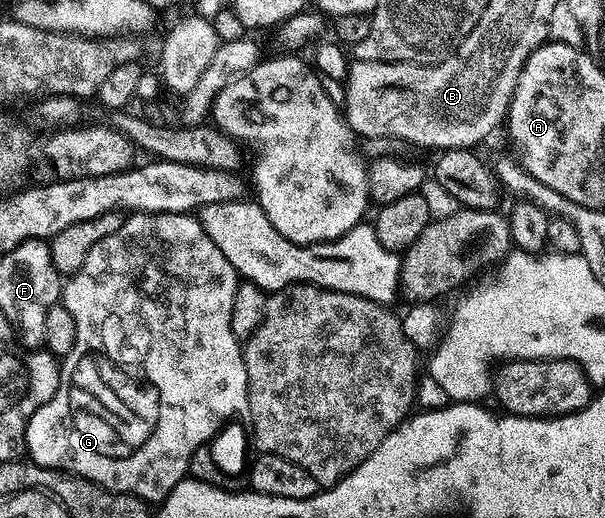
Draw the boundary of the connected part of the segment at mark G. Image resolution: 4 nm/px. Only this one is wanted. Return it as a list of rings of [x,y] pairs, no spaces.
[[[128,214],[123,220],[121,229],[117,229],[117,233],[109,233],[105,241],[99,241],[97,245],[93,245],[89,257],[85,257],[85,265],[81,265],[81,269],[77,269],[77,273],[62,284],[61,301],[65,309],[73,313],[73,321],[77,321],[77,341],[70,353],[62,356],[59,387],[53,393],[53,397],[45,401],[45,405],[41,405],[33,413],[33,417],[29,417],[25,451],[28,451],[26,454],[30,462],[42,467],[52,467],[58,471],[72,472],[105,489],[135,495],[139,499],[148,501],[166,499],[167,494],[182,479],[188,478],[190,458],[193,457],[193,453],[200,447],[210,444],[224,424],[232,422],[236,417],[247,417],[251,414],[243,347],[239,339],[234,336],[233,327],[230,325],[234,298],[237,297],[240,284],[239,272],[233,269],[233,265],[229,265],[225,253],[217,249],[213,237],[209,237],[202,222],[194,214]]]

